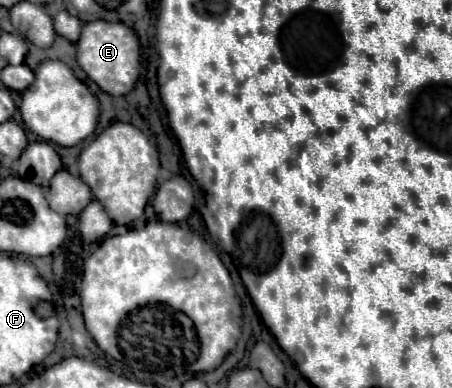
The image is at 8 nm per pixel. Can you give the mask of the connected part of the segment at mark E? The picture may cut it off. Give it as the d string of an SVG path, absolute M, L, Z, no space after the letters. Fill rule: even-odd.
M106 20L86 22L80 40L76 42L76 48L78 48L76 60L80 68L104 92L112 96L122 96L134 88L140 70L140 42L132 28L128 28L122 22L106 22Z

